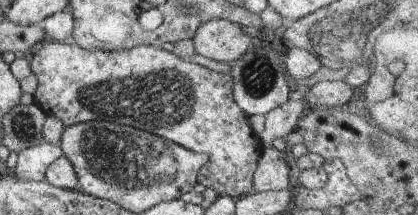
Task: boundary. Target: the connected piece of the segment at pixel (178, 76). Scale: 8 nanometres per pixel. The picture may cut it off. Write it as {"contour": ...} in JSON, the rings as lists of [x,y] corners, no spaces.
{"contour":[[[44,41],[44,46],[35,52],[30,58],[29,67],[37,78],[37,85],[33,94],[33,102],[41,108],[42,112],[47,116],[51,114],[53,117],[60,119],[64,128],[70,125],[75,125],[88,120],[110,120],[116,123],[122,122],[122,125],[130,125],[138,130],[146,130],[152,132],[156,136],[162,136],[178,146],[184,147],[193,153],[200,153],[206,156],[205,163],[200,168],[200,173],[197,175],[196,182],[202,184],[204,187],[214,189],[220,195],[234,198],[234,196],[247,195],[253,190],[253,172],[256,168],[257,160],[262,153],[263,146],[259,141],[258,136],[252,131],[248,122],[246,121],[247,115],[235,103],[232,94],[233,80],[230,73],[218,73],[203,67],[197,63],[189,62],[182,57],[176,56],[176,53],[166,51],[164,48],[155,47],[154,45],[138,45],[126,50],[121,51],[103,51],[100,49],[83,49],[78,45],[68,45],[65,43],[50,43]]]}

